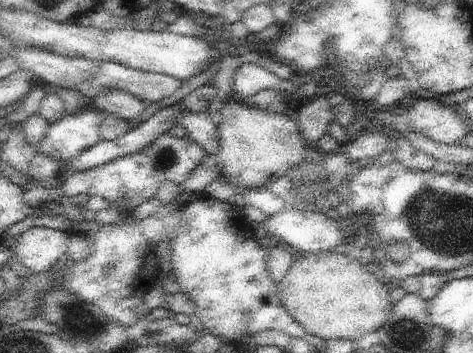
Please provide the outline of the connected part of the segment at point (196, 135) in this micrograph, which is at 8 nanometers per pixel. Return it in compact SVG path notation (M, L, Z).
M184 111L179 114L176 122L185 128L186 134L193 138L206 151L207 155L219 158L219 126L212 121L208 113Z

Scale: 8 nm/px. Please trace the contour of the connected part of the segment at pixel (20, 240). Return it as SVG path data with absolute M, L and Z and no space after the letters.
M36 226L26 230L17 237L17 246L14 250L14 262L16 265L21 265L30 268L34 274L46 273L66 255L67 252L67 235L59 229L51 229L43 226Z

